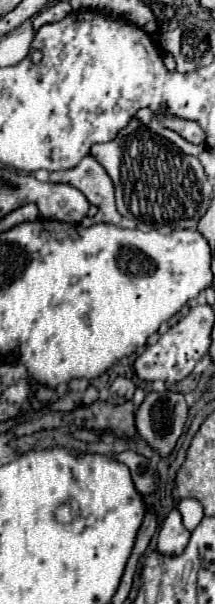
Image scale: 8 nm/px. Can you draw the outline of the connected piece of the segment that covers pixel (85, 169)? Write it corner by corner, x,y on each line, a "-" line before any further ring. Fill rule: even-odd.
87,154
73,170
51,172
49,180
71,184
77,190
81,190
89,200
89,204
99,208
99,212
93,216
93,222
109,222
109,224
121,222
121,214
115,208
113,182
107,170
91,154

